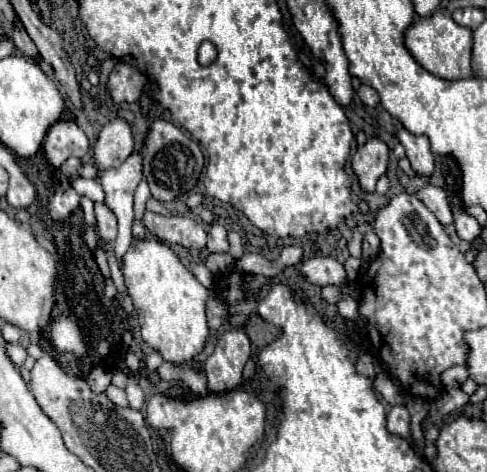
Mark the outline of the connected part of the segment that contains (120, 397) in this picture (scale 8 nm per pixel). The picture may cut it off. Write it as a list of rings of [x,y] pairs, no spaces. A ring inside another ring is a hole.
[[[111,384],[111,386],[105,390],[105,394],[107,394],[107,398],[109,398],[113,404],[119,404],[119,406],[123,406],[123,408],[129,406],[129,400],[127,400],[125,390],[121,390],[121,388],[117,388],[117,386]]]

